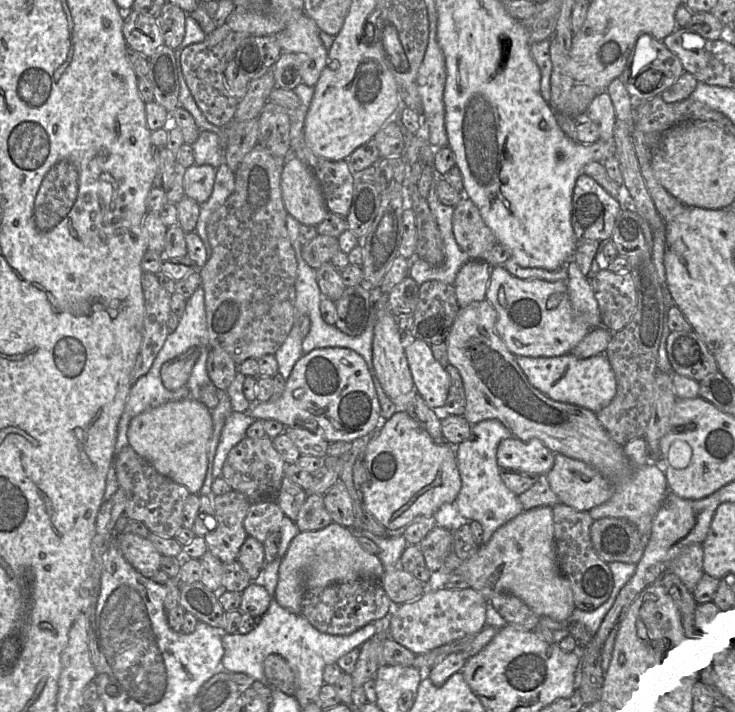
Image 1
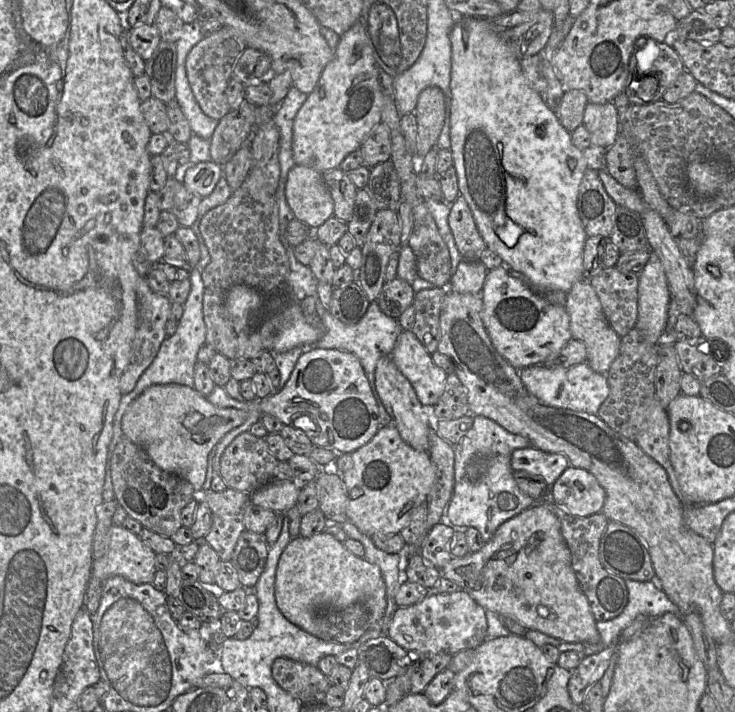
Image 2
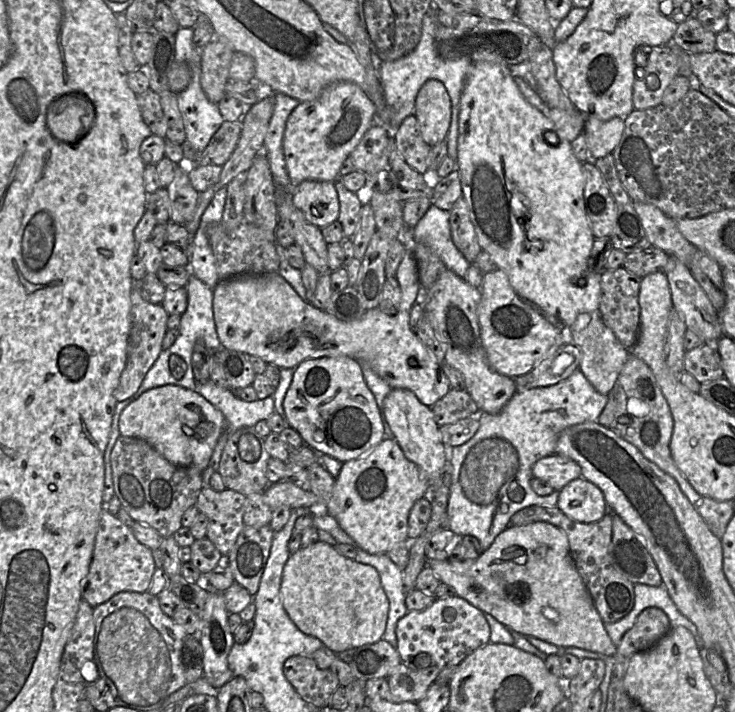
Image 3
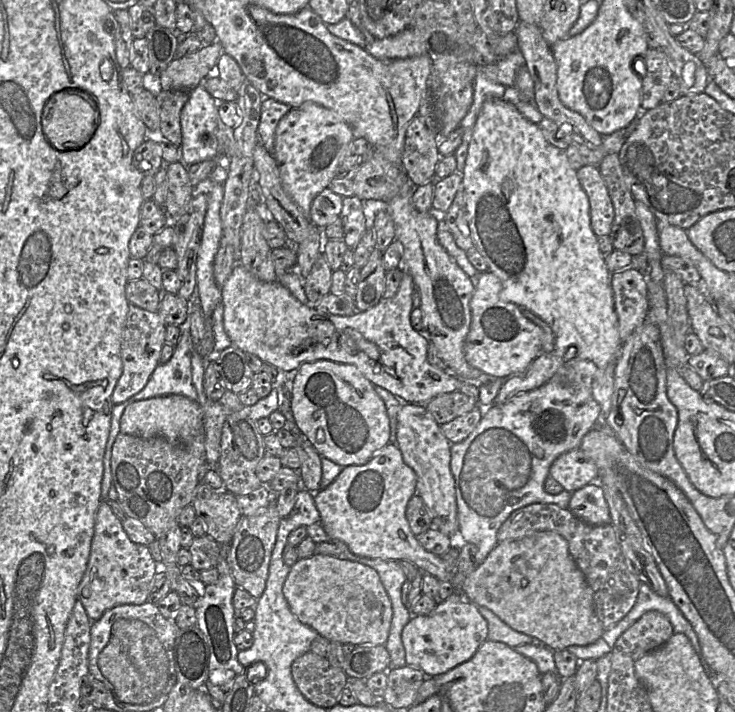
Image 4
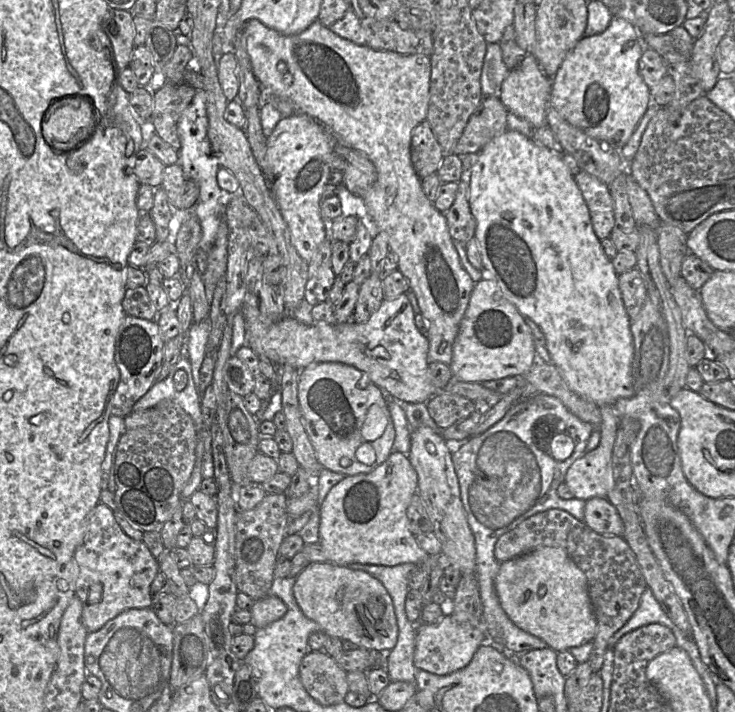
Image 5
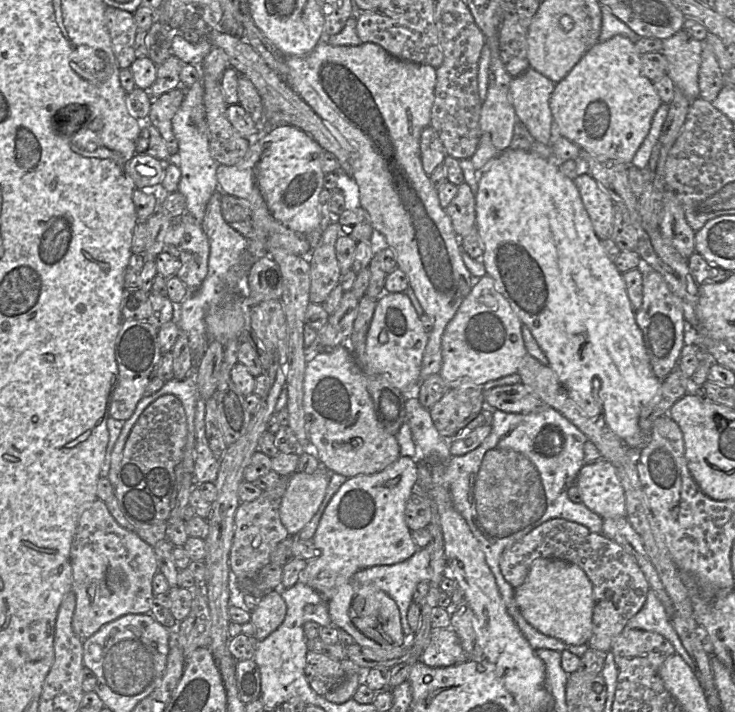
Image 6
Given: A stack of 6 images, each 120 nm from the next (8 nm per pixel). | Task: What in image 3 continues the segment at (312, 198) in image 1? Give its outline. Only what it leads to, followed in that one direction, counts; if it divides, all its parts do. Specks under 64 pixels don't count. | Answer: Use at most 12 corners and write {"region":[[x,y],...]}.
{"region":[[306,180],[290,192],[309,223],[338,220],[334,182]]}

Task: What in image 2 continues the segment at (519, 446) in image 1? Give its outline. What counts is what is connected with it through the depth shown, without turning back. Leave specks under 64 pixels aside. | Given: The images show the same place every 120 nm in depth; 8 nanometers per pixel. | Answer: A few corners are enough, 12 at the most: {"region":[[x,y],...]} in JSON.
{"region":[[533,446],[511,455],[514,471],[542,476],[549,487],[569,466],[566,456]]}

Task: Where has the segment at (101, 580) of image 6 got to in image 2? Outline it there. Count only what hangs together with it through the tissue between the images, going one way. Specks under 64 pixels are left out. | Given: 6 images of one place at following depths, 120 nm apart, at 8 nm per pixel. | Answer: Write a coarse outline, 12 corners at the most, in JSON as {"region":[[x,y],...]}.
{"region":[[113,524],[108,550],[93,560],[102,582],[122,576],[151,584],[153,550],[135,533]]}

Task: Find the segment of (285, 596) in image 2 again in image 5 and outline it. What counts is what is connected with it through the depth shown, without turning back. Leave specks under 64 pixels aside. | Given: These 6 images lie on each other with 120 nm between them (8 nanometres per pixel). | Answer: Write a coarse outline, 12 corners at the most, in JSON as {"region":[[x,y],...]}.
{"region":[[311,562],[293,595],[326,635],[389,652],[392,598],[362,570]]}

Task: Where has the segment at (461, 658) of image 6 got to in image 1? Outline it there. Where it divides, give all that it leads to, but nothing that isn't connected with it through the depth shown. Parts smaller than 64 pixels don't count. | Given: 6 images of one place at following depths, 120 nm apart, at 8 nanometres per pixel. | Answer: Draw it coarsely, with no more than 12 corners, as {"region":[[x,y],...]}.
{"region":[[468,587],[396,605],[390,637],[415,655],[486,625],[488,600]]}

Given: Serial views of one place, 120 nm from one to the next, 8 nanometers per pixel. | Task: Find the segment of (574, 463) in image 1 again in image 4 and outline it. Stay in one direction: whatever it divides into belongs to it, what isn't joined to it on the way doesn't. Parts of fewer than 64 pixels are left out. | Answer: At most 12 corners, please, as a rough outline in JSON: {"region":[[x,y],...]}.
{"region":[[599,480],[572,492],[568,509],[591,525],[611,522]]}

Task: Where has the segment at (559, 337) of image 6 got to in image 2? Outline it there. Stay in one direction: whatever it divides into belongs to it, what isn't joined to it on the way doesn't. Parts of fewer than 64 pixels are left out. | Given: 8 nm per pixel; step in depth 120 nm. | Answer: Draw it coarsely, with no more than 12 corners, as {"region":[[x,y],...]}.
{"region":[[482,17],[450,32],[450,151],[488,249],[587,279],[588,169]]}

